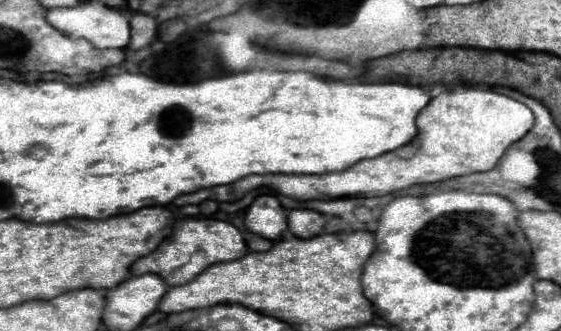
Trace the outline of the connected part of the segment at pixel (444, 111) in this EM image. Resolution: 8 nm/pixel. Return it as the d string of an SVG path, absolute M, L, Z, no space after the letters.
M470 87L466 91L446 91L446 93L440 93L438 97L432 97L428 105L420 109L416 121L418 121L416 123L418 135L410 145L402 145L404 149L394 149L374 159L358 161L358 165L352 165L342 173L248 175L232 185L220 185L220 187L202 189L196 193L180 195L174 199L174 205L176 207L198 205L206 199L220 201L220 203L234 203L242 199L250 189L256 189L262 185L298 201L308 201L308 199L324 201L324 199L340 199L340 197L382 197L420 183L438 183L456 175L490 171L504 155L504 151L530 131L534 123L534 115L524 103L518 103L506 95L500 95L488 89Z

